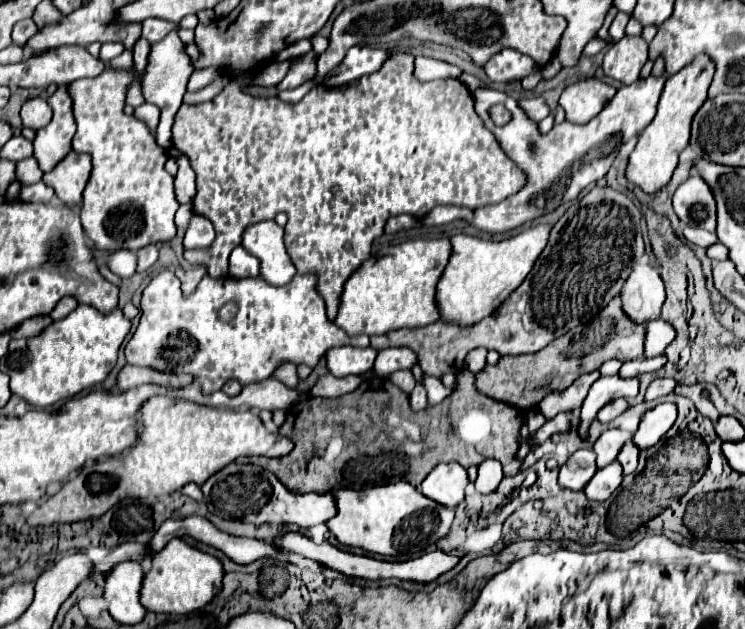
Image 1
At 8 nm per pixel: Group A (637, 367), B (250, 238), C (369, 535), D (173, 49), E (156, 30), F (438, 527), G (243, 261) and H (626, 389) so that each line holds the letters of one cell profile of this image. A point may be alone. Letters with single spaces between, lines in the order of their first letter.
A
B
C F
D
E
G
H

